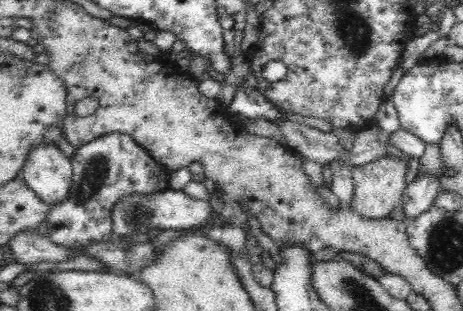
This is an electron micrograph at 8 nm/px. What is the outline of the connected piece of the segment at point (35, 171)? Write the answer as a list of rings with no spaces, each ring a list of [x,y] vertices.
[[[52,143],[32,147],[20,174],[49,207],[66,200],[73,177],[71,160]]]

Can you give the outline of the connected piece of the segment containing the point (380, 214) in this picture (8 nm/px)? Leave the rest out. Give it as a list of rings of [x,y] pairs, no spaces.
[[[382,157],[374,162],[353,167],[351,175],[354,183],[354,199],[347,206],[364,218],[388,219],[392,210],[402,204],[402,195],[408,183],[406,181],[408,170],[408,163],[398,157]]]

